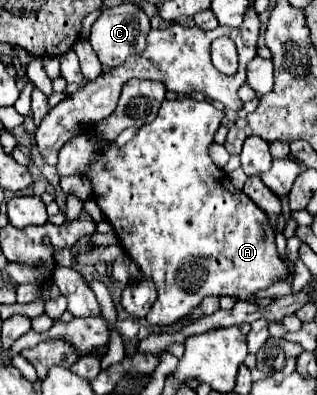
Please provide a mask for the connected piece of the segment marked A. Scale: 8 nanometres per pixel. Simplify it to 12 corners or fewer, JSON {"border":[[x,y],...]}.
{"border":[[166,99],[124,147],[68,141],[150,325],[252,299],[288,267],[208,157],[224,113]]}

